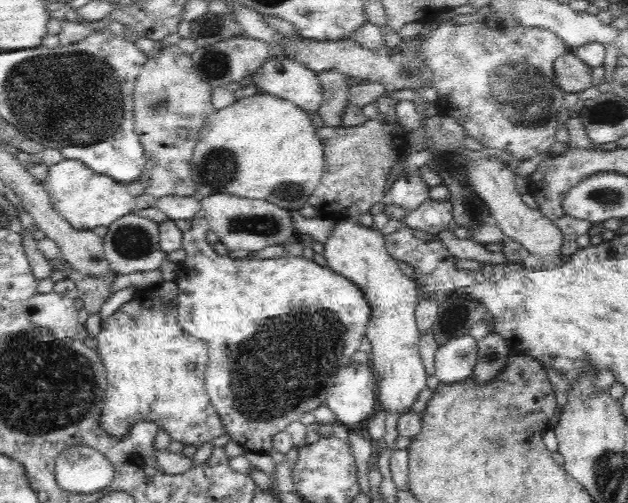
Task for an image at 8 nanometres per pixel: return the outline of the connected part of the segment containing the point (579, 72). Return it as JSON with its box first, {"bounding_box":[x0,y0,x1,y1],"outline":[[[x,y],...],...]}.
{"bounding_box":[554,50,593,94],"outline":[[[569,50],[554,63],[554,83],[564,94],[581,93],[593,86],[593,69]]]}

